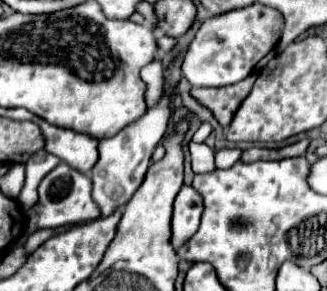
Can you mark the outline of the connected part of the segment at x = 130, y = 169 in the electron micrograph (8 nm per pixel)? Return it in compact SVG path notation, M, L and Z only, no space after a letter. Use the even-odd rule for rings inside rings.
M179 55L175 63L171 65L169 77L165 83L165 95L155 107L147 109L147 113L139 121L127 125L117 135L99 141L99 161L93 167L91 179L93 179L93 199L101 209L101 217L109 217L115 209L125 207L125 203L133 197L133 193L143 183L143 177L151 163L151 153L161 141L161 137L165 135L165 129L169 123L169 89L179 83L181 63L183 63L183 55Z

